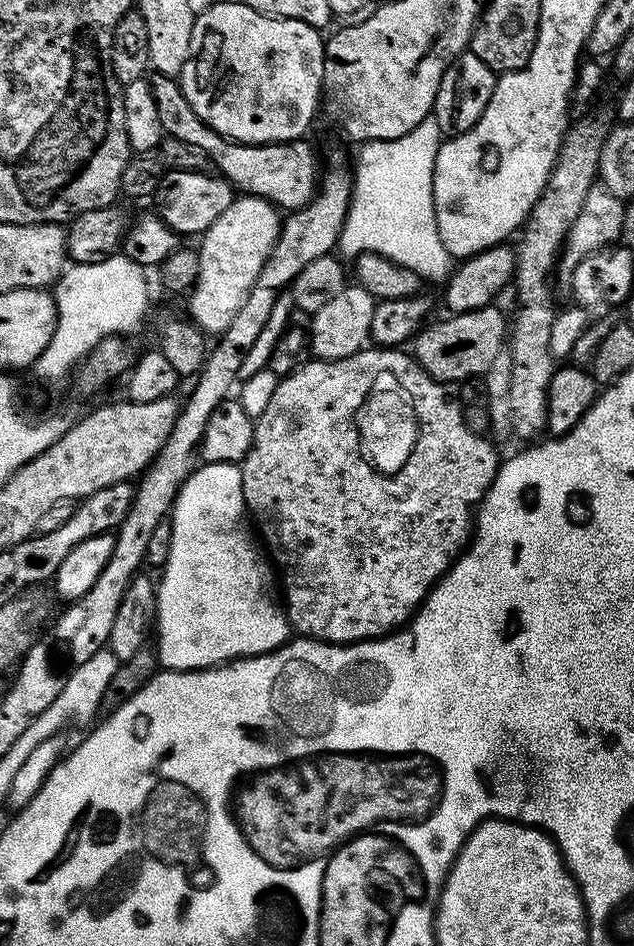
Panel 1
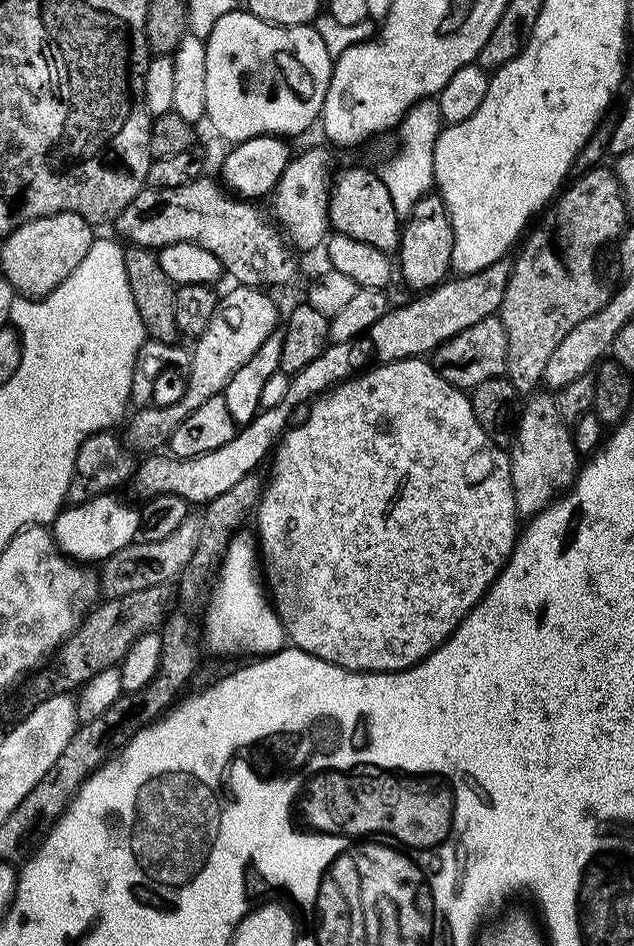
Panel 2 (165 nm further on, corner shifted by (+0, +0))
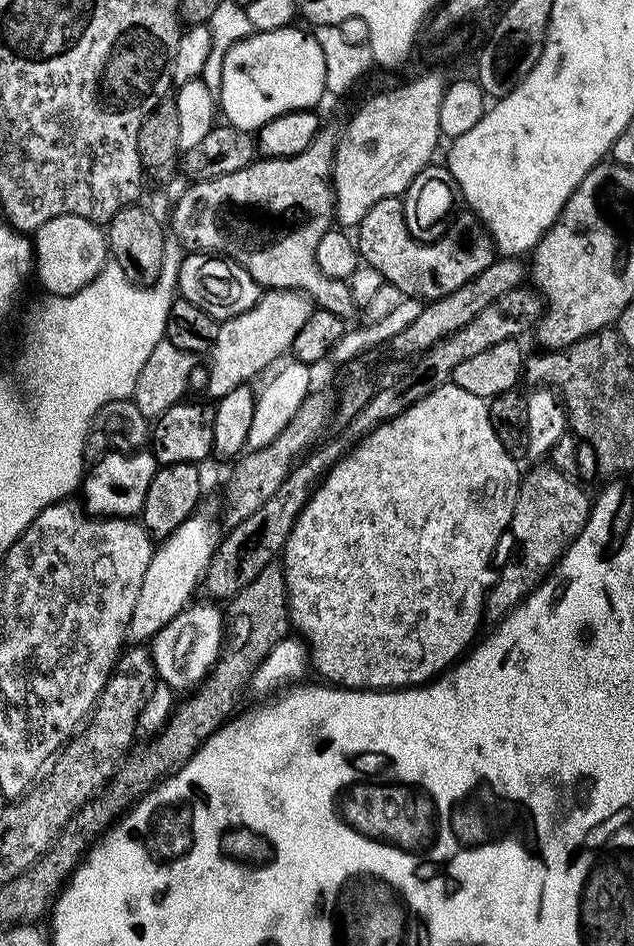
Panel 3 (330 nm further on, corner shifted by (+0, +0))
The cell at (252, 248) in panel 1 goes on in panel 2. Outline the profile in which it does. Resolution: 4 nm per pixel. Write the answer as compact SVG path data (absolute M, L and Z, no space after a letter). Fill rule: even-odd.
M308 148L304 153L293 155L286 166L276 191L270 197L271 215L275 223L286 233L287 239L297 249L312 252L325 243L330 232L328 223L328 194L330 191L330 173L332 156L324 148ZM328 171L329 176L328 176ZM296 244L297 245L296 245Z

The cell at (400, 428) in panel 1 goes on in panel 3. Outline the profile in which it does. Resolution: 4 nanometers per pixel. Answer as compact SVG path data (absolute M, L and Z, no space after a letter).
M353 447L328 469L326 475L317 483L312 495L301 508L298 518L286 538L282 553L282 567L286 578L286 590L288 591L288 619L291 627L295 631L296 628L300 631L298 633L299 639L310 649L311 663L324 675L321 677L325 681L341 688L375 688L377 690L424 686L435 680L445 670L451 669L465 655L466 649L477 639L476 627L480 624L480 615L482 617L485 615L486 601L494 583L494 572L488 569L488 563L492 560L492 551L499 546L500 539L506 536L506 533L512 527L512 515L514 514L516 499L520 493L522 479L522 468L519 468L516 464L519 464L517 457L511 456L508 452L357 452Z

